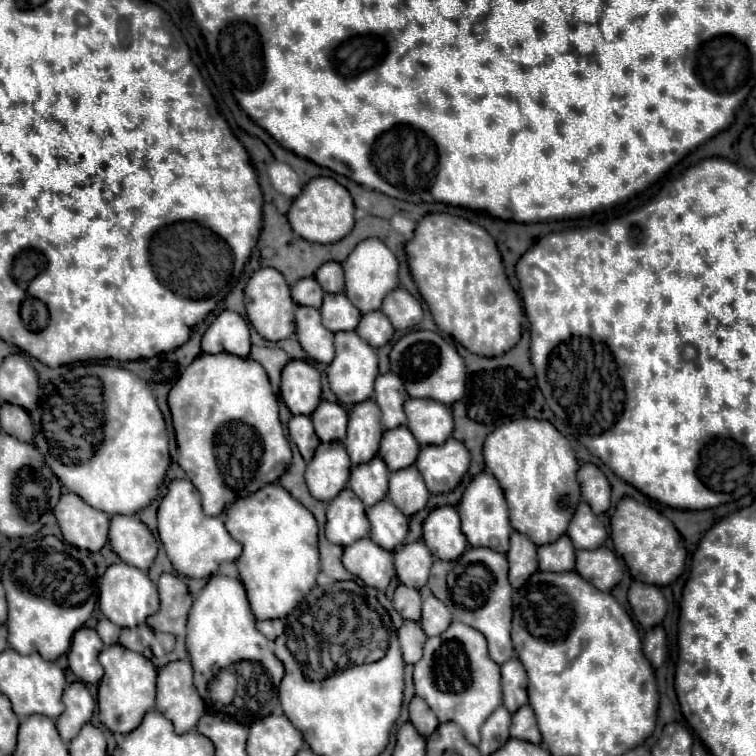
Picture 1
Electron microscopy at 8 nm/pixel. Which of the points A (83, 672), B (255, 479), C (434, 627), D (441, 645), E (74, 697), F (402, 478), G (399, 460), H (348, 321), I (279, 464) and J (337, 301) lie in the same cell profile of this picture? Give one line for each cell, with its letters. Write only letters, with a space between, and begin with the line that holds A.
A
B I
C
D
E
F
G
H J

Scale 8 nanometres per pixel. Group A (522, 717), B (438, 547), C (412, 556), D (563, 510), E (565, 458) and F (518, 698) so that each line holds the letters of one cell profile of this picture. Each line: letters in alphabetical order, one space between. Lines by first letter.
A
B
C
D E
F

